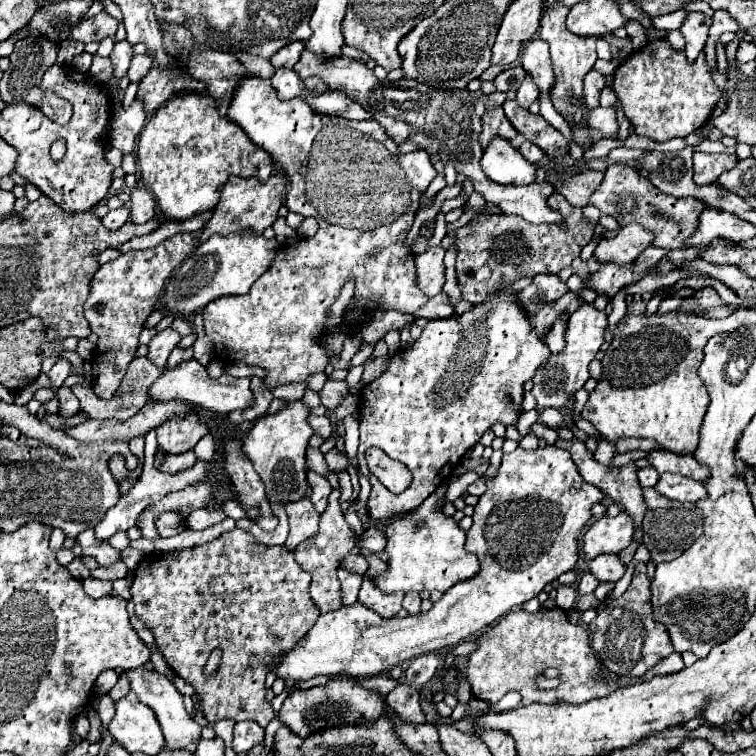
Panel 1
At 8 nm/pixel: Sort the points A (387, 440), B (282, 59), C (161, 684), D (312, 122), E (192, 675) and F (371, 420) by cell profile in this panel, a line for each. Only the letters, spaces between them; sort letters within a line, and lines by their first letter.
A F
B
C
D
E

